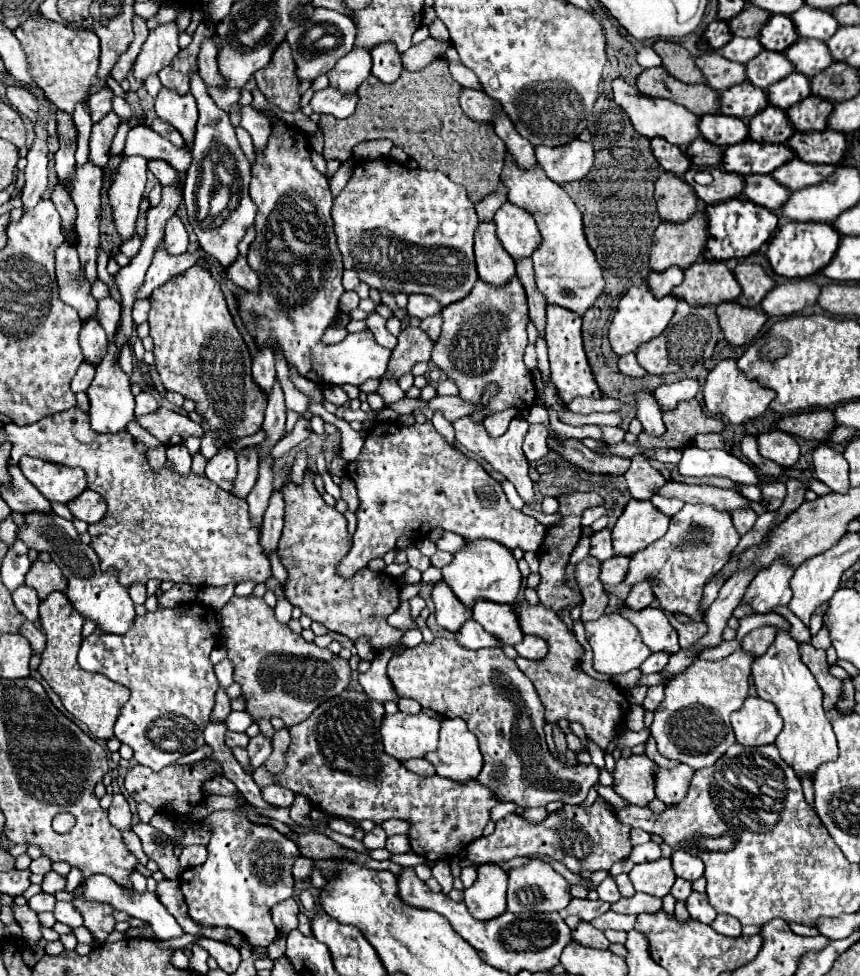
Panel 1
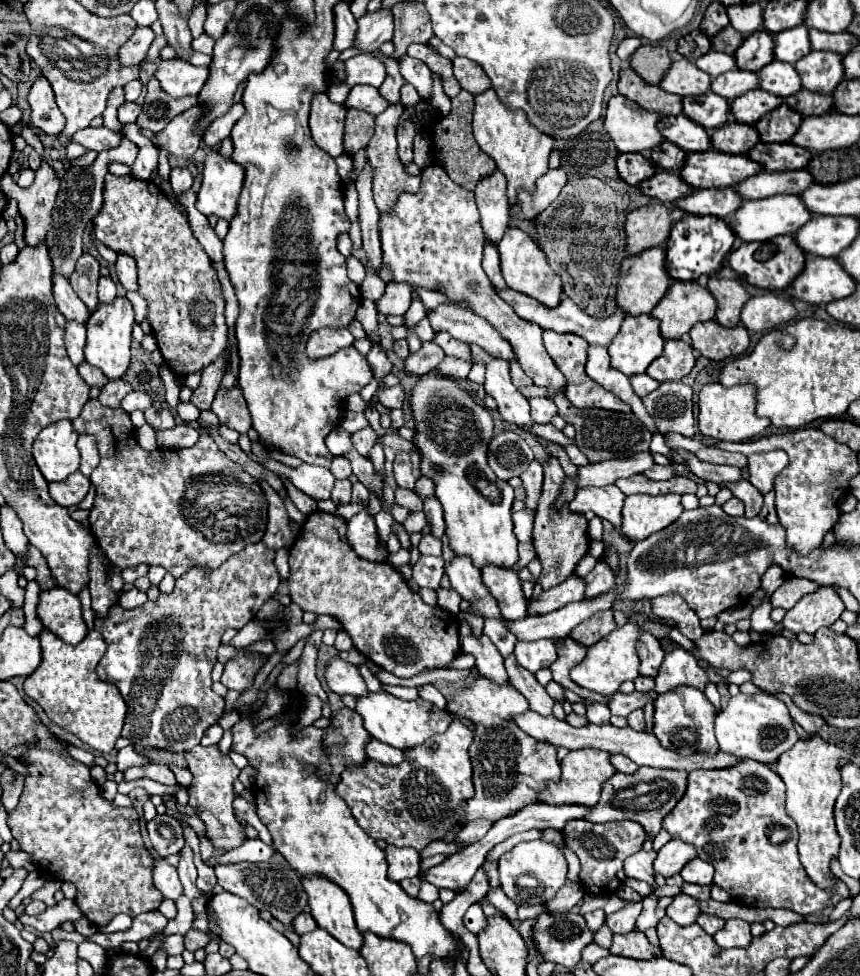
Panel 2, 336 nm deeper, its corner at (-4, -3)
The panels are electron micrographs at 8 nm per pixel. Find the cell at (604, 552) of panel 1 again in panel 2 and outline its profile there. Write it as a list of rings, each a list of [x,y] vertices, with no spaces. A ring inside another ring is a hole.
[[[600,558],[594,566],[594,570],[586,576],[586,598],[592,598],[604,590],[610,590],[612,586],[616,586],[616,578],[614,578],[614,570]]]

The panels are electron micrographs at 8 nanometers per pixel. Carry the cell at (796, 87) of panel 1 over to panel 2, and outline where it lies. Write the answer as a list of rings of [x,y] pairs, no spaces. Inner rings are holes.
[[[756,88],[756,90],[750,90],[750,92],[742,94],[742,96],[738,96],[736,100],[732,100],[730,106],[732,106],[732,116],[738,122],[756,124],[762,116],[776,110],[782,102],[784,102],[782,96],[768,94],[766,90]]]

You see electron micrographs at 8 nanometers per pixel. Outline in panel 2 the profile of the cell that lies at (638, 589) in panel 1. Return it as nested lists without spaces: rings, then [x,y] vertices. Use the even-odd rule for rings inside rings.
[[[644,630],[636,642],[636,652],[640,656],[640,674],[654,678],[658,674],[658,668],[664,660],[664,650],[660,646],[660,640],[652,636],[648,630]]]

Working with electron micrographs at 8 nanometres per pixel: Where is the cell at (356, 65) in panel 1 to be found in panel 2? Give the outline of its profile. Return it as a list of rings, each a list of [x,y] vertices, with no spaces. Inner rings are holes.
[[[378,10],[378,12],[368,12],[364,18],[358,20],[358,32],[354,40],[354,48],[360,52],[372,52],[384,42],[392,40],[392,12],[390,10]]]

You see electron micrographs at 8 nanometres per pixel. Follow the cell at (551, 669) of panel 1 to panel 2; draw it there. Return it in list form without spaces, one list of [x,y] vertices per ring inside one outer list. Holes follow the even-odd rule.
[[[484,566],[482,578],[492,596],[496,598],[506,620],[520,620],[528,616],[528,598],[524,596],[522,582],[514,570]]]

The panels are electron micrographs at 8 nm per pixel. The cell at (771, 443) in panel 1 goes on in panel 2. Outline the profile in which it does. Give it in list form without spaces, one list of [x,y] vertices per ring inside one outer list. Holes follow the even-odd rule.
[[[770,450],[758,452],[748,456],[748,472],[750,482],[762,492],[770,492],[774,478],[788,466],[788,454],[784,450]]]

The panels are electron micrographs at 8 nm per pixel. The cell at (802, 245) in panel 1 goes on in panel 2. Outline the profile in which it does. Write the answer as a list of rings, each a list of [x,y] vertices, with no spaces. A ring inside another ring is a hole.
[[[780,236],[766,242],[742,242],[740,248],[730,252],[728,264],[738,272],[740,278],[758,288],[786,290],[792,284],[792,280],[796,280],[804,270],[804,258],[806,254],[804,250],[800,250],[794,236]]]

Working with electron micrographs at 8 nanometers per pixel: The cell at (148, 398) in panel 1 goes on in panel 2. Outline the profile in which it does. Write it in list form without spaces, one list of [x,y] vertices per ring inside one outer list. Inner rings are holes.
[[[130,392],[124,400],[122,400],[122,408],[126,412],[134,412],[134,410],[146,410],[152,406],[152,398],[146,392]]]

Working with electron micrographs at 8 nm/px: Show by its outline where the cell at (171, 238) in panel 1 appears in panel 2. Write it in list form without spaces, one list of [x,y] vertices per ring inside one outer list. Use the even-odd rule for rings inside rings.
[[[174,168],[172,174],[170,174],[170,182],[172,182],[172,188],[176,194],[184,194],[188,192],[188,188],[192,186],[192,174],[188,168]]]

